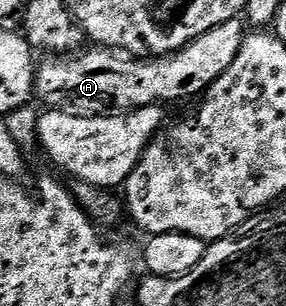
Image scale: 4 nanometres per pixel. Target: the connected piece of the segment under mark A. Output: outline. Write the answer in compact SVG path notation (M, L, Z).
M237 17L226 21L222 25L214 25L214 29L210 29L206 33L202 33L202 37L198 37L194 42L187 43L186 46L180 50L175 51L172 55L162 55L159 57L125 57L123 54L117 53L112 49L92 49L96 51L88 51L89 49L81 50L79 53L69 54L67 57L48 57L45 63L41 62L36 69L36 90L34 92L37 100L41 99L48 109L59 109L61 111L68 111L72 115L106 115L109 113L119 113L121 111L130 111L134 107L155 107L157 105L169 105L168 103L176 103L179 99L192 99L203 96L204 92L208 90L210 84L218 81L218 77L222 77L222 73L226 69L230 69L230 65L234 65L234 57L238 57L238 49L242 49L242 41L246 34L246 23L243 18Z

